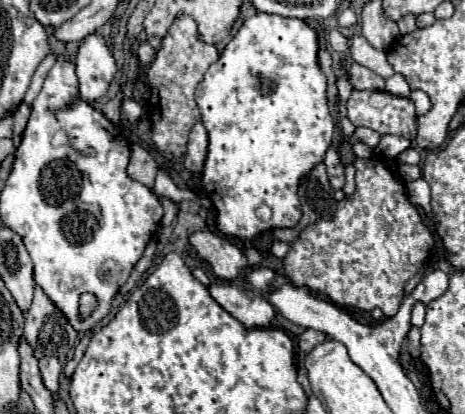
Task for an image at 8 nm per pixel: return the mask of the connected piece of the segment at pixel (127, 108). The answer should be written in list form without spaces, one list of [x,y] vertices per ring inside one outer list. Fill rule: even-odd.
[[[124,100],[124,102],[122,102],[122,110],[124,110],[124,116],[126,116],[130,122],[136,122],[136,120],[140,118],[140,114],[142,114],[140,104],[136,104],[134,100]]]

